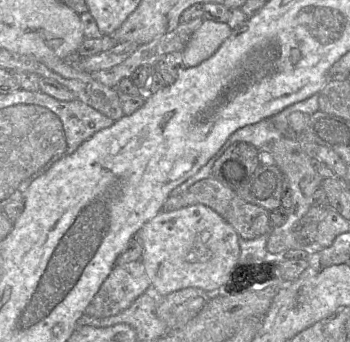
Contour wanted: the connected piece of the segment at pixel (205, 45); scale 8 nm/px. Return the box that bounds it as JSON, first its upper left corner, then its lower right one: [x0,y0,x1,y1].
[182,20,231,68]

